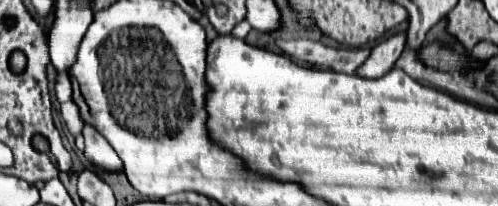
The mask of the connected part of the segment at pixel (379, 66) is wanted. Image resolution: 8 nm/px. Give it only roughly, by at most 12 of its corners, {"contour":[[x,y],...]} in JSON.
{"contour":[[407,32],[375,44],[357,70],[363,78],[379,78],[391,70],[405,48]]}

